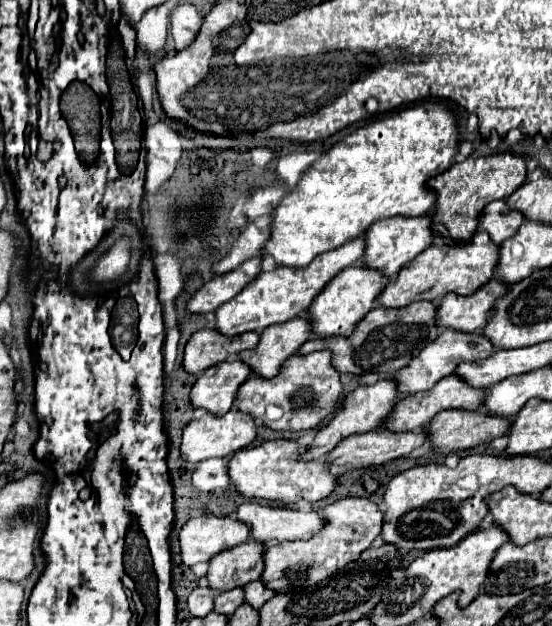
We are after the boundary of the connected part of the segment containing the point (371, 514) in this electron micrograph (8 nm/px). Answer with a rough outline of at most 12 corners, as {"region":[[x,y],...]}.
{"region":[[368,498],[320,510],[310,540],[264,550],[262,584],[310,588],[368,550],[382,510]]}

